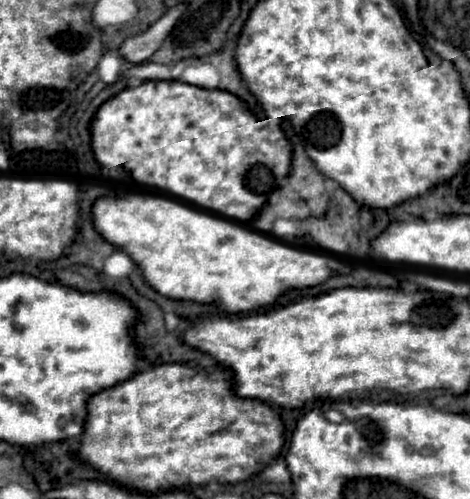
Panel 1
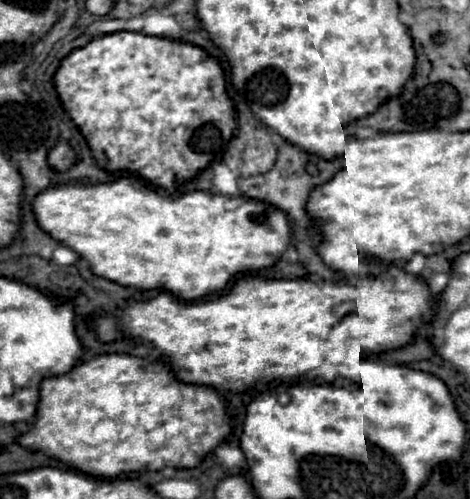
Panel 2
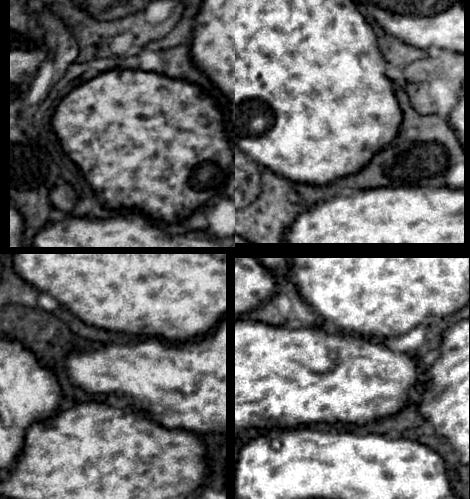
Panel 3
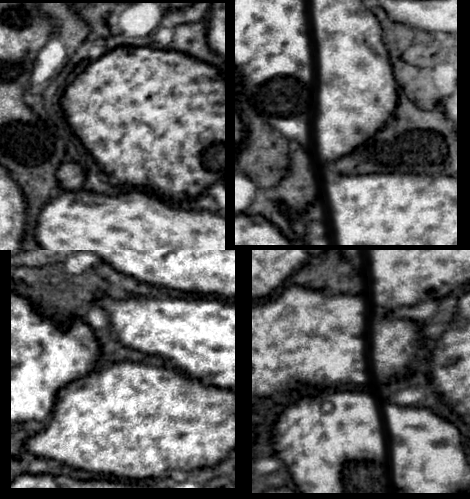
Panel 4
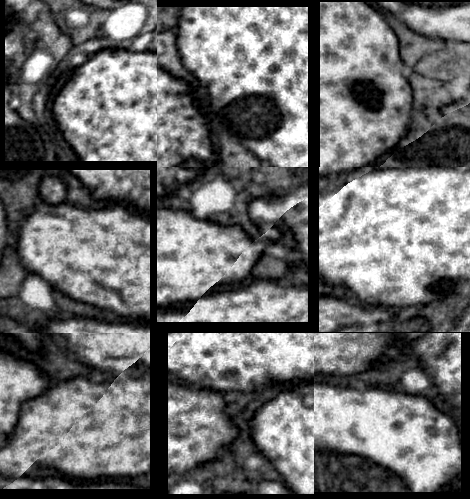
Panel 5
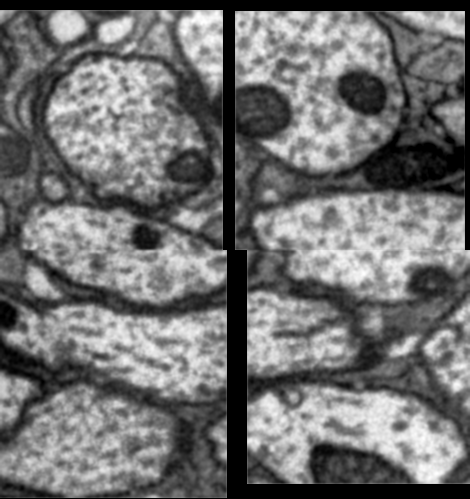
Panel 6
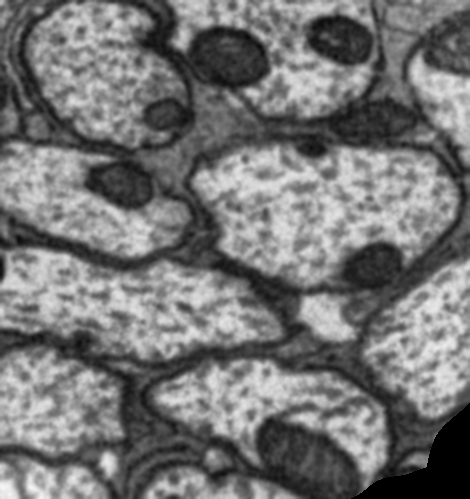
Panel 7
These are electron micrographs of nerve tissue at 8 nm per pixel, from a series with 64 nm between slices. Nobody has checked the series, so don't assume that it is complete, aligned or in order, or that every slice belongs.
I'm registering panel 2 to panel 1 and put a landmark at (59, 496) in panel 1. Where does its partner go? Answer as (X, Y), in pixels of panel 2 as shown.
(22, 481)

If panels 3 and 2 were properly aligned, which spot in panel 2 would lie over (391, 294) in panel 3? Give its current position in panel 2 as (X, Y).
(391, 221)

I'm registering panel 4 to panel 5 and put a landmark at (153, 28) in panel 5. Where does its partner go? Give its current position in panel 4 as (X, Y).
(165, 23)

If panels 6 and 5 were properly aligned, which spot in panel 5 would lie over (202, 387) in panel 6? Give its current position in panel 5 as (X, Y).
(231, 374)

